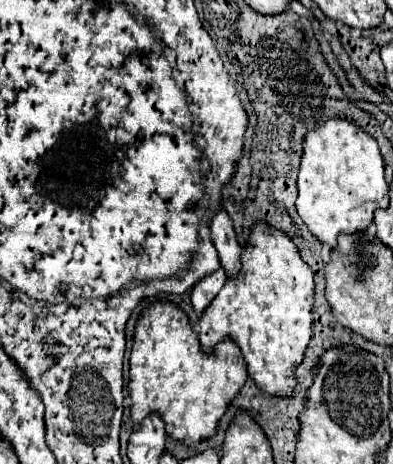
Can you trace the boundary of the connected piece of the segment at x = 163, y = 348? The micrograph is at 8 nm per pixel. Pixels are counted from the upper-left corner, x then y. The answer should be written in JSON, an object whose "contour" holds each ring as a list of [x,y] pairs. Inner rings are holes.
{"contour":[[[154,301],[150,303],[138,317],[134,327],[134,345],[130,355],[130,397],[132,397],[132,421],[140,423],[150,413],[160,413],[166,423],[166,433],[184,445],[196,445],[202,439],[214,435],[214,429],[224,415],[228,403],[240,391],[248,377],[242,353],[238,343],[228,337],[222,339],[220,345],[214,345],[210,353],[206,353],[200,345],[198,333],[190,327],[188,315],[180,305],[172,301]]]}

